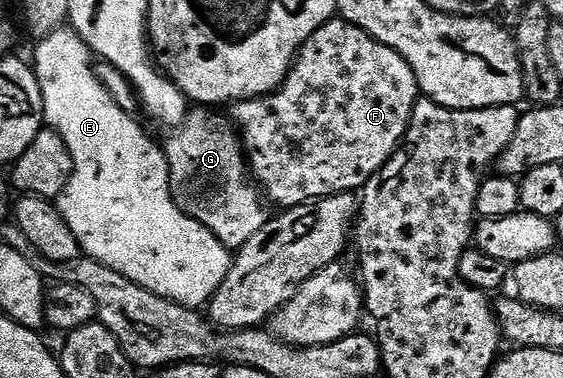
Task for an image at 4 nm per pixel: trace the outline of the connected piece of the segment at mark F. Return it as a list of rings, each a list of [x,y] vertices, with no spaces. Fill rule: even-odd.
[[[336,17],[307,38],[295,56],[290,73],[276,91],[255,99],[238,100],[229,115],[242,138],[252,180],[261,191],[263,186],[262,194],[268,200],[271,198],[279,209],[286,209],[327,195],[362,189],[395,154],[420,98],[419,82],[401,53],[389,49],[389,45],[377,41],[357,25]]]

